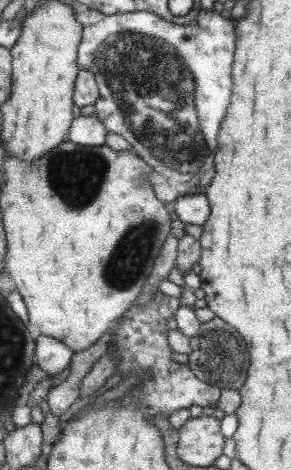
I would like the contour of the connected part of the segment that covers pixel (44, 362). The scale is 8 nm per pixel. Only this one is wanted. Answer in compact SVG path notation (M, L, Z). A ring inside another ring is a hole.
M35 334L35 355L32 359L50 378L56 377L66 369L71 360L73 351L54 337Z

